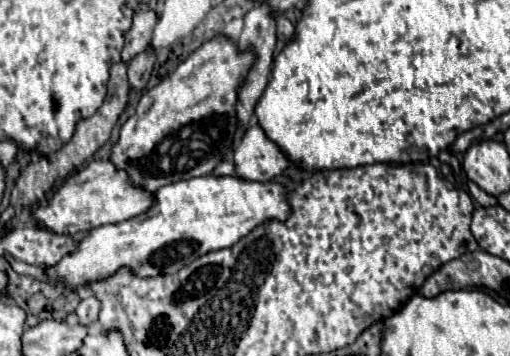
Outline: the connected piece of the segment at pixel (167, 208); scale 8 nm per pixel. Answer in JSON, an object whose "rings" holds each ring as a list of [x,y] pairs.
{"rings":[[[193,177],[165,185],[153,197],[153,205],[145,213],[119,225],[91,229],[75,251],[45,269],[47,279],[85,293],[93,283],[109,279],[121,267],[131,267],[137,277],[177,273],[201,255],[235,245],[263,221],[285,221],[289,217],[289,203],[281,185],[243,181],[237,177]]]}

